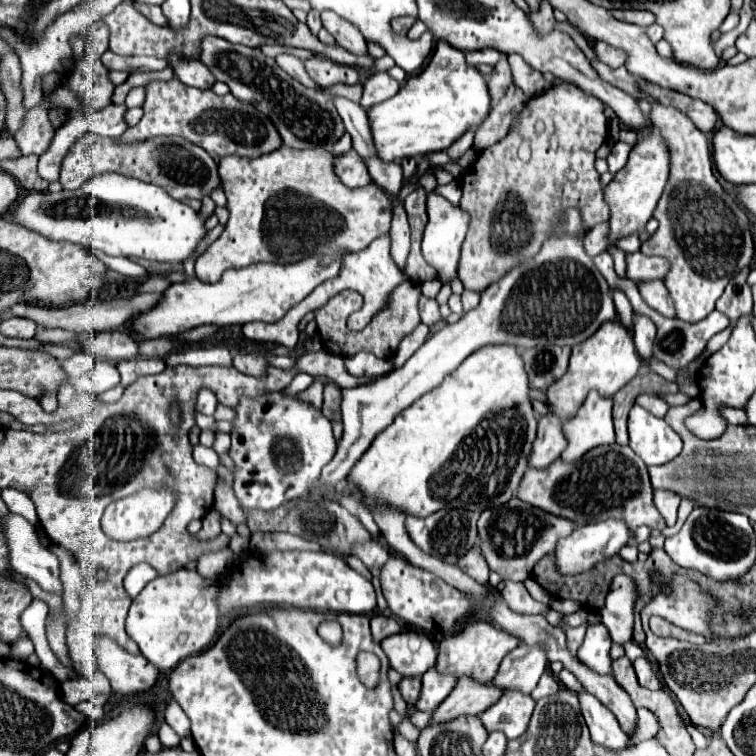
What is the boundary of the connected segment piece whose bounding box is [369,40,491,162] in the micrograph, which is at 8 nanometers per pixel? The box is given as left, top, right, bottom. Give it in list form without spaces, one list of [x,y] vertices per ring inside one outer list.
[[[437,40],[431,62],[417,76],[411,76],[395,96],[371,106],[369,124],[375,154],[383,162],[399,162],[403,158],[425,156],[447,150],[467,128],[487,118],[491,98],[487,82],[477,68],[467,66],[461,50]]]

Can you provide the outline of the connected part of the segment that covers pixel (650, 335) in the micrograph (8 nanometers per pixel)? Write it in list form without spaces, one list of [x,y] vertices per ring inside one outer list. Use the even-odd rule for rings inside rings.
[[[635,314],[633,316],[633,326],[635,326],[635,348],[639,352],[639,356],[643,358],[651,358],[651,346],[653,346],[653,338],[655,338],[655,324],[643,316],[643,314]]]

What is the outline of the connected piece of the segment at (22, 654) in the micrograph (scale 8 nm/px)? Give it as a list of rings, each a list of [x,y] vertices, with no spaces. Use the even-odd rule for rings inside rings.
[[[21,638],[11,646],[11,658],[15,658],[15,660],[27,660],[33,652],[35,652],[35,648],[29,638]]]

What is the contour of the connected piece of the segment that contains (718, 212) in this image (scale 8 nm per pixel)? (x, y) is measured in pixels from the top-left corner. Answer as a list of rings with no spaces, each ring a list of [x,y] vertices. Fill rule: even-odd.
[[[653,102],[649,118],[669,148],[669,180],[653,214],[659,220],[659,228],[641,244],[641,252],[669,260],[671,268],[665,274],[663,284],[675,300],[677,318],[699,322],[715,310],[717,298],[735,272],[751,264],[755,238],[747,212],[739,208],[735,198],[727,194],[713,176],[707,136],[697,130],[685,114],[657,102]]]

